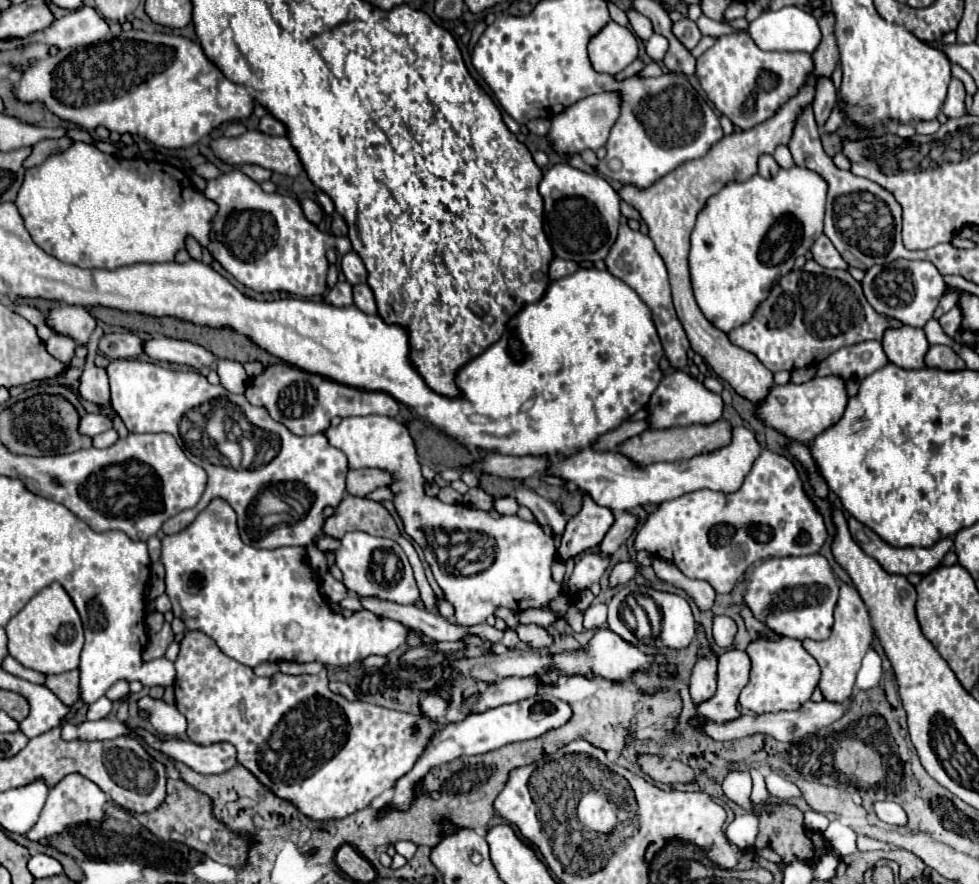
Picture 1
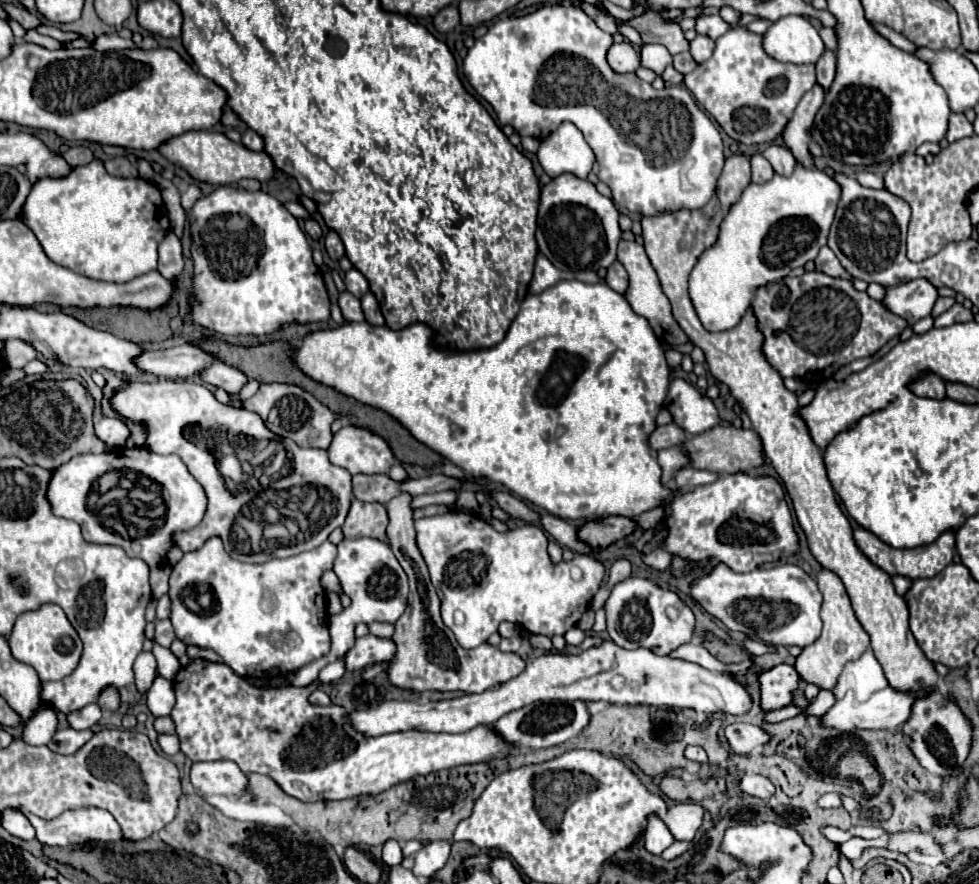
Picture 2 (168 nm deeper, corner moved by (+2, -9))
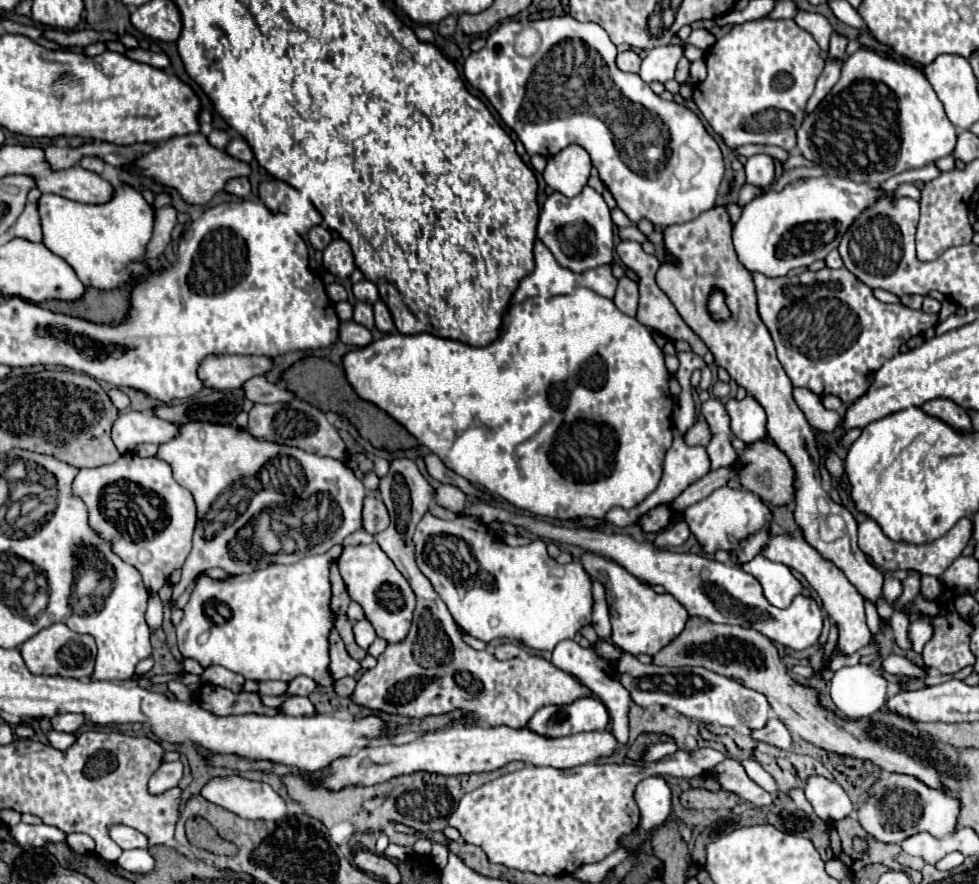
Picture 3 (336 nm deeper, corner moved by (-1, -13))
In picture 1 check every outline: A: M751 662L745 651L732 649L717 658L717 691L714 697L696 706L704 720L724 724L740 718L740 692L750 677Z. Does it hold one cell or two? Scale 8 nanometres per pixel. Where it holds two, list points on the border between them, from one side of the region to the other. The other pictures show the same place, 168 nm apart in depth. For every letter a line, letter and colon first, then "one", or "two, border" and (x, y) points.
A: one

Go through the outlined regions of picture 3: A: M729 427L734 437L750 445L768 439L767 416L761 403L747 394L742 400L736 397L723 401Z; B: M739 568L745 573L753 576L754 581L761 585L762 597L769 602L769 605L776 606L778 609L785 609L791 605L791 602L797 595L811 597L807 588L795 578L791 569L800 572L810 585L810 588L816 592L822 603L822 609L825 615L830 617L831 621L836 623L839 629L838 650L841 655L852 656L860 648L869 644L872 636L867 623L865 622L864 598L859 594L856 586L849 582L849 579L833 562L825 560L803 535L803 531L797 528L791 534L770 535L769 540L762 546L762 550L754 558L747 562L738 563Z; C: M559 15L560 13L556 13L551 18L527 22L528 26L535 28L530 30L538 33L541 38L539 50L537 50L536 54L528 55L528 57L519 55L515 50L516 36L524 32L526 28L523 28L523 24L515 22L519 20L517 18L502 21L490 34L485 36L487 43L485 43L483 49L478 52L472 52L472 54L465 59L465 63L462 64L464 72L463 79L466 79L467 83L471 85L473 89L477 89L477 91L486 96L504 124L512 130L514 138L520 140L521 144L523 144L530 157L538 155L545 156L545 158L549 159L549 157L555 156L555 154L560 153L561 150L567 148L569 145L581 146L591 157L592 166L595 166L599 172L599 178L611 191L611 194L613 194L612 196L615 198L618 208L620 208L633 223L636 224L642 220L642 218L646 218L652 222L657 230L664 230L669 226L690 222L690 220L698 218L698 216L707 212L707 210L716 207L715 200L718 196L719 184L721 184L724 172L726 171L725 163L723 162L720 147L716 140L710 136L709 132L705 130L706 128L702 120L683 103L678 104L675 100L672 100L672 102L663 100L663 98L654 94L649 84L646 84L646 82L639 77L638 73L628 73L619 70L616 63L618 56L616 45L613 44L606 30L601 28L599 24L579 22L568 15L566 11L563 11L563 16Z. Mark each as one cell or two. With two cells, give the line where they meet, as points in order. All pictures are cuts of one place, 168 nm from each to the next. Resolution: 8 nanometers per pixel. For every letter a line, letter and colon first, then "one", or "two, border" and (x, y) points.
A: one
B: two, border (760, 552), (768, 559), (784, 563), (791, 568)
C: one

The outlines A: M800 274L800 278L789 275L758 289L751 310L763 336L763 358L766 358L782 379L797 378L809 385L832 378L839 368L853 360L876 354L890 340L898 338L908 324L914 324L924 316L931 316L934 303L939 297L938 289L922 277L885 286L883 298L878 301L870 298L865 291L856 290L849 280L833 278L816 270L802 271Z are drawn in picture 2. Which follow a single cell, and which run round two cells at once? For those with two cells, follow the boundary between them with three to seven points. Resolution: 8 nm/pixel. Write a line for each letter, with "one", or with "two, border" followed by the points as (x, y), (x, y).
A: two, border (880, 301), (889, 311), (895, 313), (908, 323)

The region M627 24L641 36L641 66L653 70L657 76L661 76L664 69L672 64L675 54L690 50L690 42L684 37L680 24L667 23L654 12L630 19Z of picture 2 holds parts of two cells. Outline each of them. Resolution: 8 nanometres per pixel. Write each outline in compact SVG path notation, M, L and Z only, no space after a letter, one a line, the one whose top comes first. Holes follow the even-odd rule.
M654 12L630 19L627 24L639 32L643 43L665 46L673 57L675 54L690 50L690 42L684 37L680 24L667 23Z
M643 43L639 49L641 66L653 70L657 76L664 73L664 69L672 64L673 56L665 46L656 43Z

